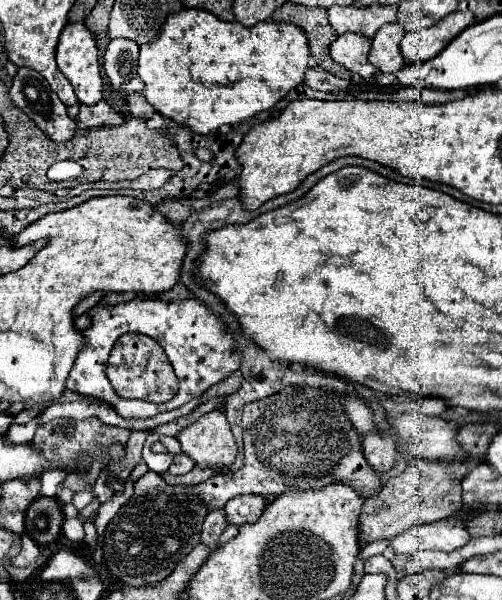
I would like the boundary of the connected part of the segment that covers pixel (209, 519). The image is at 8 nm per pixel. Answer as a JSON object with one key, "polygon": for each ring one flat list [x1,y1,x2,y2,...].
{"polygon":[[214,508,208,512,204,526,202,526,202,542,206,542,212,550,218,546,218,538,228,526,226,522,226,510,224,508]]}

